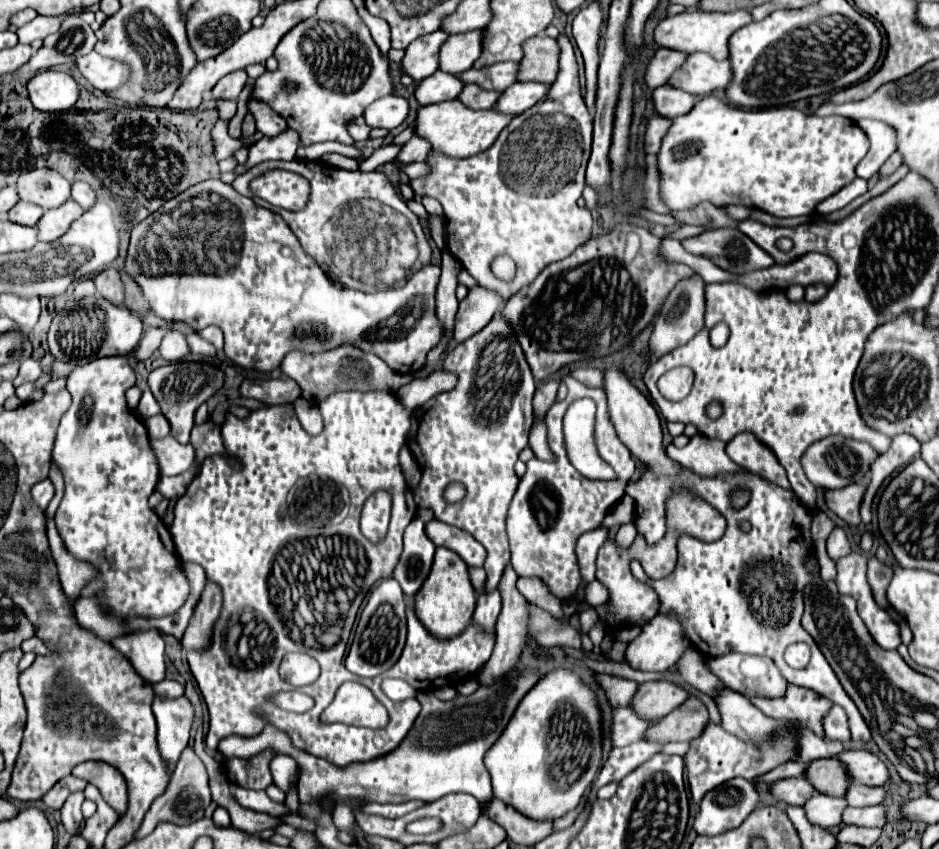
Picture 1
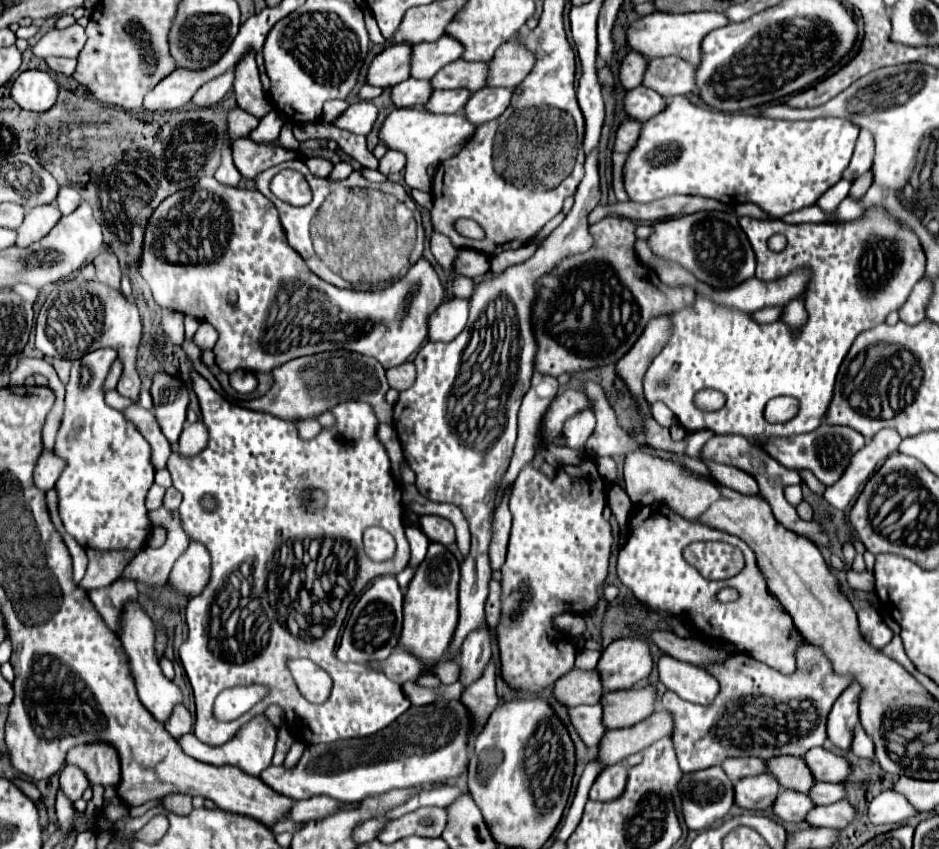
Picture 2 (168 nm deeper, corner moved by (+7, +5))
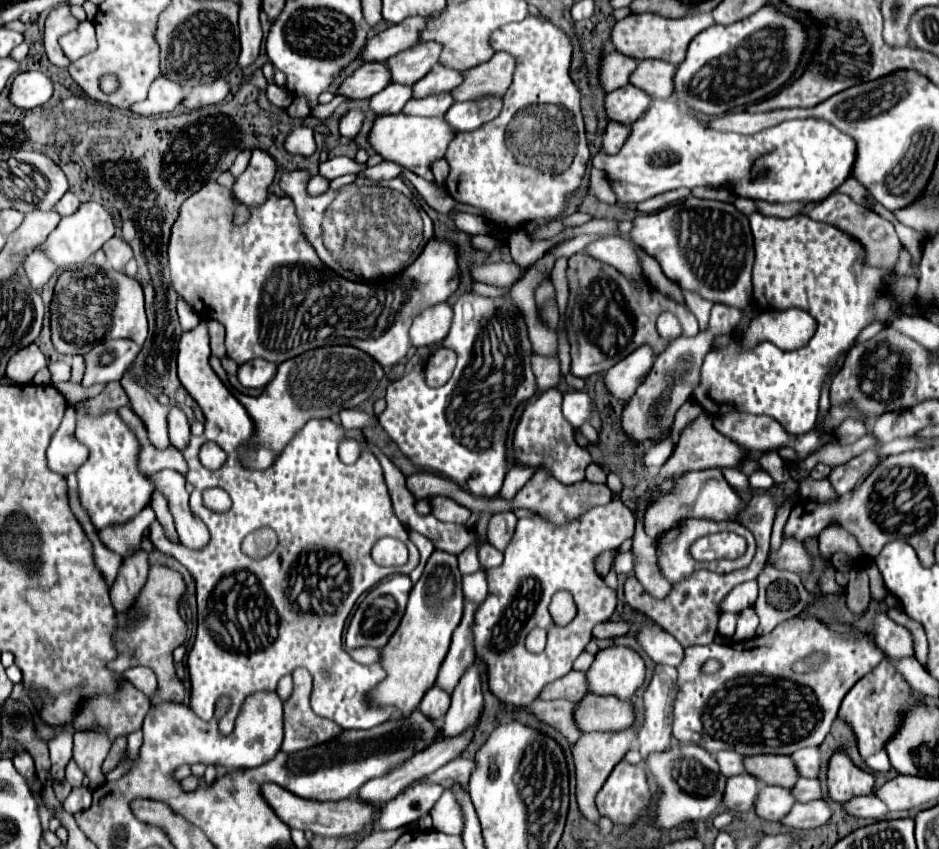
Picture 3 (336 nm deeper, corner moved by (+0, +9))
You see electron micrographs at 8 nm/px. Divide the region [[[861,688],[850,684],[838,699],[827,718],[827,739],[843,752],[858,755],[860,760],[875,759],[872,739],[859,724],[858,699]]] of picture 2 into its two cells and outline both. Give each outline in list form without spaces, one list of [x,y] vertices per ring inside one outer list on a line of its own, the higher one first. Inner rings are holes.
[[[850,684],[838,696],[827,718],[827,739],[843,752],[851,750],[853,729],[859,724],[860,692],[860,686]]]
[[[857,724],[853,729],[853,739],[851,740],[850,755],[858,755],[860,760],[875,759],[875,747],[872,739],[866,733],[866,730],[862,728],[862,724]]]

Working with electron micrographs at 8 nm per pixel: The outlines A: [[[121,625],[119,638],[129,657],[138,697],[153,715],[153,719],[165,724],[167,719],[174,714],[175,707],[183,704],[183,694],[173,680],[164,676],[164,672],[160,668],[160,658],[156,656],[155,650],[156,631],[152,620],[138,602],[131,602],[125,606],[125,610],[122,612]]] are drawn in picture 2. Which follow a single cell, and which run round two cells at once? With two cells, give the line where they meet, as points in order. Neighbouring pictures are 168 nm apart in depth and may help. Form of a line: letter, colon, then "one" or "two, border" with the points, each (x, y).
A: one

